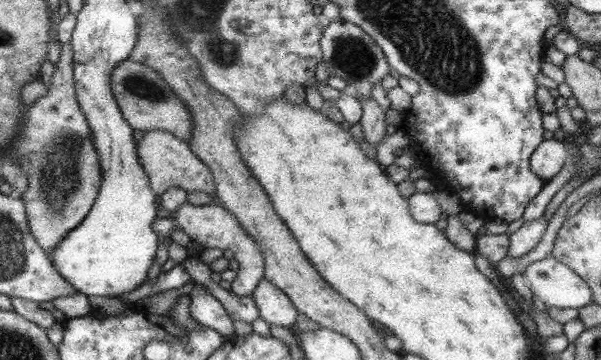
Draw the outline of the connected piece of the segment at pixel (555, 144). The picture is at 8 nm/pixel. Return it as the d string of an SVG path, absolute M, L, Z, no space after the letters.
M545 139L533 150L531 169L543 179L543 182L547 182L561 170L561 166L566 163L567 155L568 147L564 140Z

